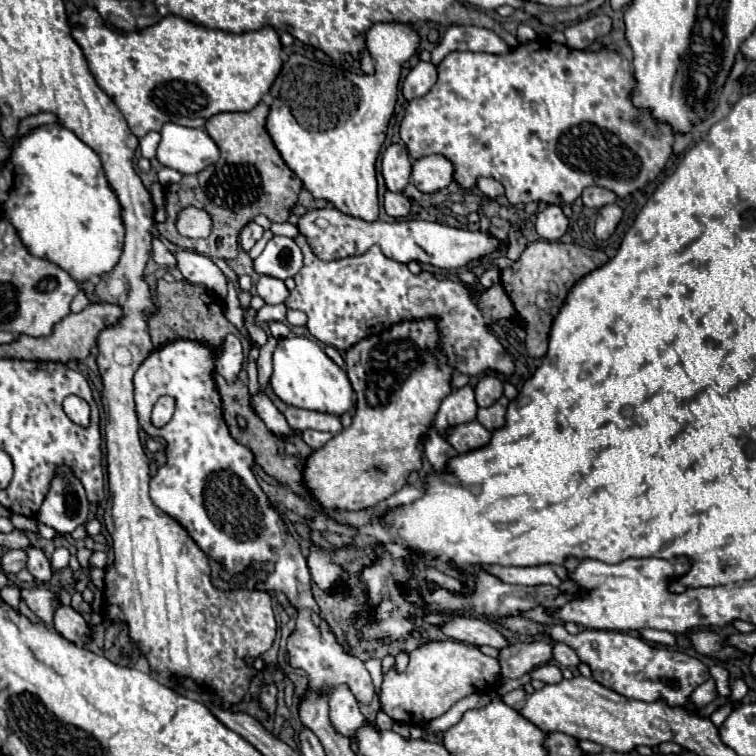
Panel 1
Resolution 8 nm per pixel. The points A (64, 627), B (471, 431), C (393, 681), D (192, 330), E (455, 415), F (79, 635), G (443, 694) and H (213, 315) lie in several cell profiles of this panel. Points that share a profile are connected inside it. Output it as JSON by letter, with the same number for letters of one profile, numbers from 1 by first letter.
{"A":1,"B":2,"C":3,"D":4,"E":5,"F":1,"G":3,"H":4}

